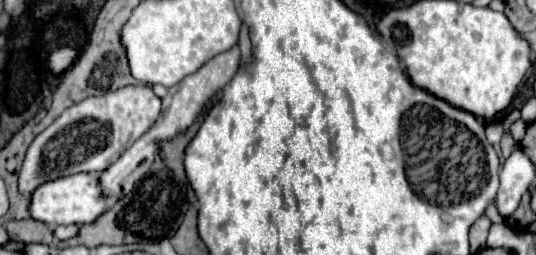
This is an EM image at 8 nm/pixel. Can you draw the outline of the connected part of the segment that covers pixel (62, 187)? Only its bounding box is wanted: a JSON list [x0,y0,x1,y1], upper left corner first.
[30,174,108,224]

